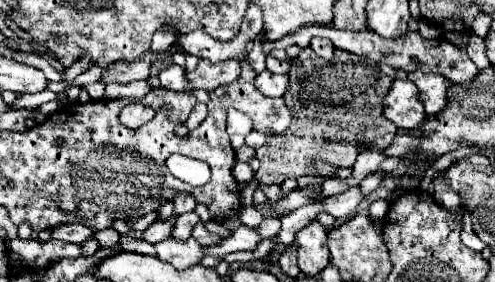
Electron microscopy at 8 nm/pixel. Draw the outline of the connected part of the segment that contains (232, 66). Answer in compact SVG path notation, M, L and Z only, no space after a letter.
M201 60L193 72L187 72L189 86L193 90L215 90L221 84L231 84L239 78L239 60L225 60L225 62L209 62Z

